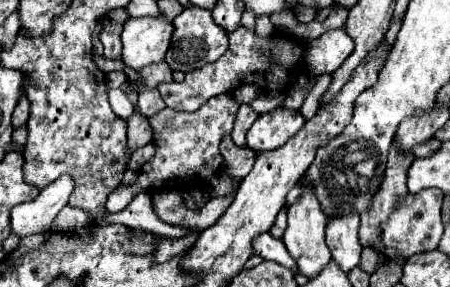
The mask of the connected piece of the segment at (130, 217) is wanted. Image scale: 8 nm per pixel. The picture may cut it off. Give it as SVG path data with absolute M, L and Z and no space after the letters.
M146 191L138 193L124 211L120 211L120 213L108 213L96 220L96 224L98 225L113 223L126 225L130 229L144 229L144 231L156 233L160 237L170 237L170 239L180 239L180 237L186 237L186 235L192 233L192 229L174 227L174 225L168 225L168 223L160 221L158 215L154 213L152 205L150 205L150 197L148 197Z

